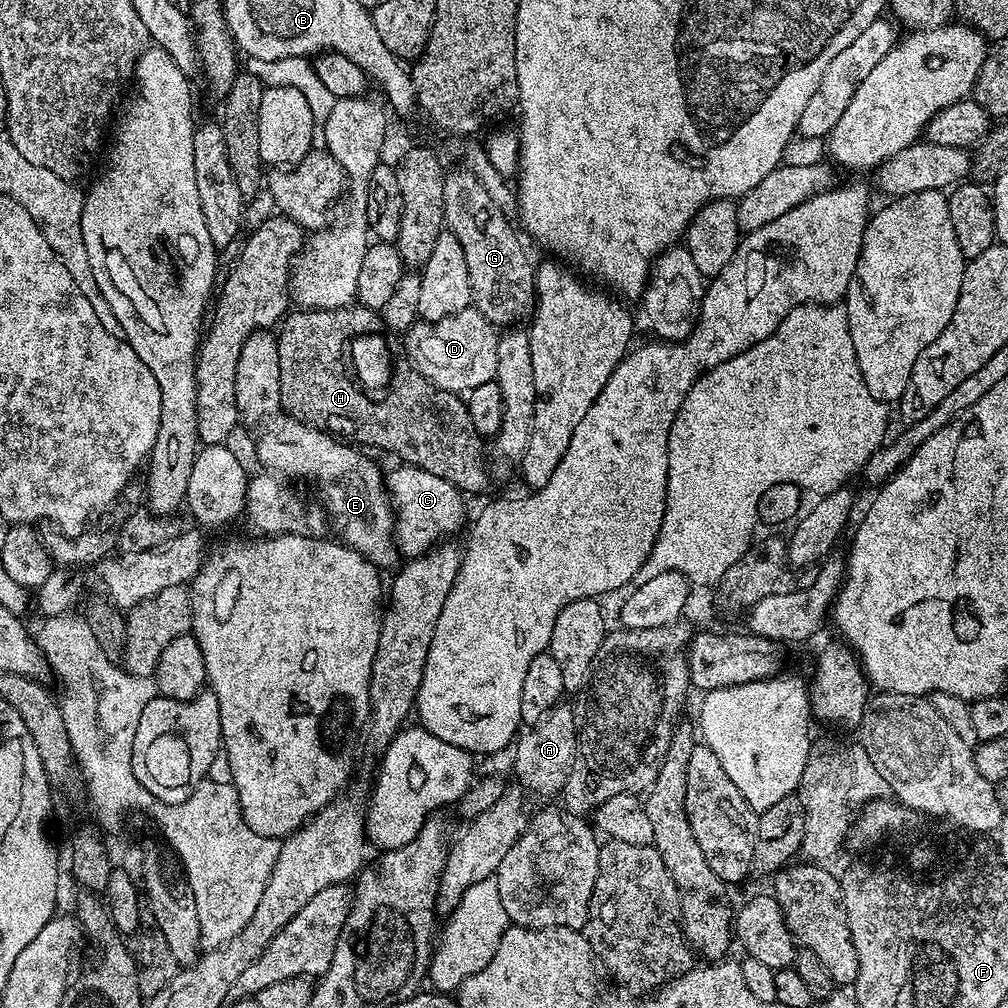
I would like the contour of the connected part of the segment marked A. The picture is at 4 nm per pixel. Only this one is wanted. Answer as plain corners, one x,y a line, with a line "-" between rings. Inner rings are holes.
561,702
552,708
548,717
531,725
528,732
521,731
515,741
517,746
517,762
515,771
521,772
520,784
532,796
556,796
563,793
568,776
574,766
576,757
576,733
578,716

